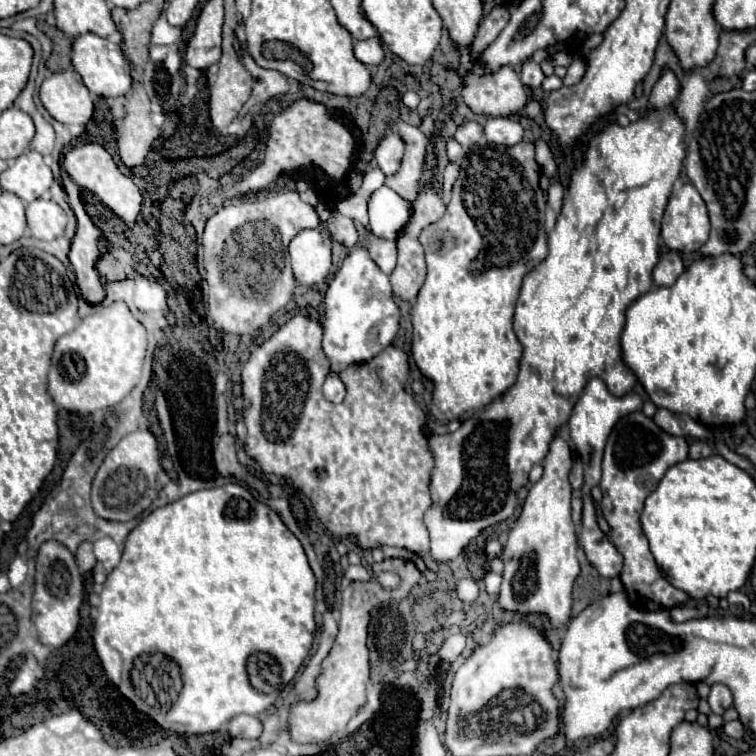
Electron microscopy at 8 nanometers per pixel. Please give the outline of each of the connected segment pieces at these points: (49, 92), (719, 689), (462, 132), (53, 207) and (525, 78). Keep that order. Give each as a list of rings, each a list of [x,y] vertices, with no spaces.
[[[73,68],[45,78],[39,98],[45,110],[61,124],[87,124],[93,116],[93,98]]]
[[[713,684],[707,702],[709,702],[713,714],[723,714],[733,704],[733,694],[731,694],[731,690],[727,686]]]
[[[469,120],[469,122],[463,122],[457,132],[455,132],[455,140],[463,146],[463,148],[471,148],[475,142],[479,142],[479,138],[483,136],[483,128],[481,124]]]
[[[39,198],[27,206],[27,226],[33,238],[55,240],[65,232],[67,214],[57,202]]]
[[[527,60],[527,62],[523,64],[521,82],[523,82],[525,86],[529,86],[529,88],[539,88],[541,82],[543,82],[543,78],[545,78],[545,74],[541,72],[541,66],[539,66],[537,62]]]

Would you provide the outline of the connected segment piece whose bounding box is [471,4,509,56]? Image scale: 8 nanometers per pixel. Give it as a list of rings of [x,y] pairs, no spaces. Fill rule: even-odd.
[[[503,4],[493,6],[491,14],[487,18],[483,18],[483,22],[481,22],[479,30],[477,30],[475,42],[471,46],[471,54],[479,56],[483,52],[483,48],[487,48],[499,36],[499,32],[505,28],[507,22],[509,22],[509,10],[507,10],[507,6],[503,6]]]

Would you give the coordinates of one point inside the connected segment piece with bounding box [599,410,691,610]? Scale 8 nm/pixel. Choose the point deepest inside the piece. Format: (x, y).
(638, 453)

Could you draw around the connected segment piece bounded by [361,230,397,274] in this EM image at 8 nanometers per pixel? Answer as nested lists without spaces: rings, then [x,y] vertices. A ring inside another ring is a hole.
[[[367,230],[361,246],[367,248],[367,252],[369,252],[369,256],[373,258],[373,262],[375,262],[385,274],[391,274],[391,272],[393,272],[395,262],[397,262],[397,248],[395,248],[395,242],[393,242],[393,240],[379,238],[379,236],[375,236],[375,234],[371,234],[371,232]]]

